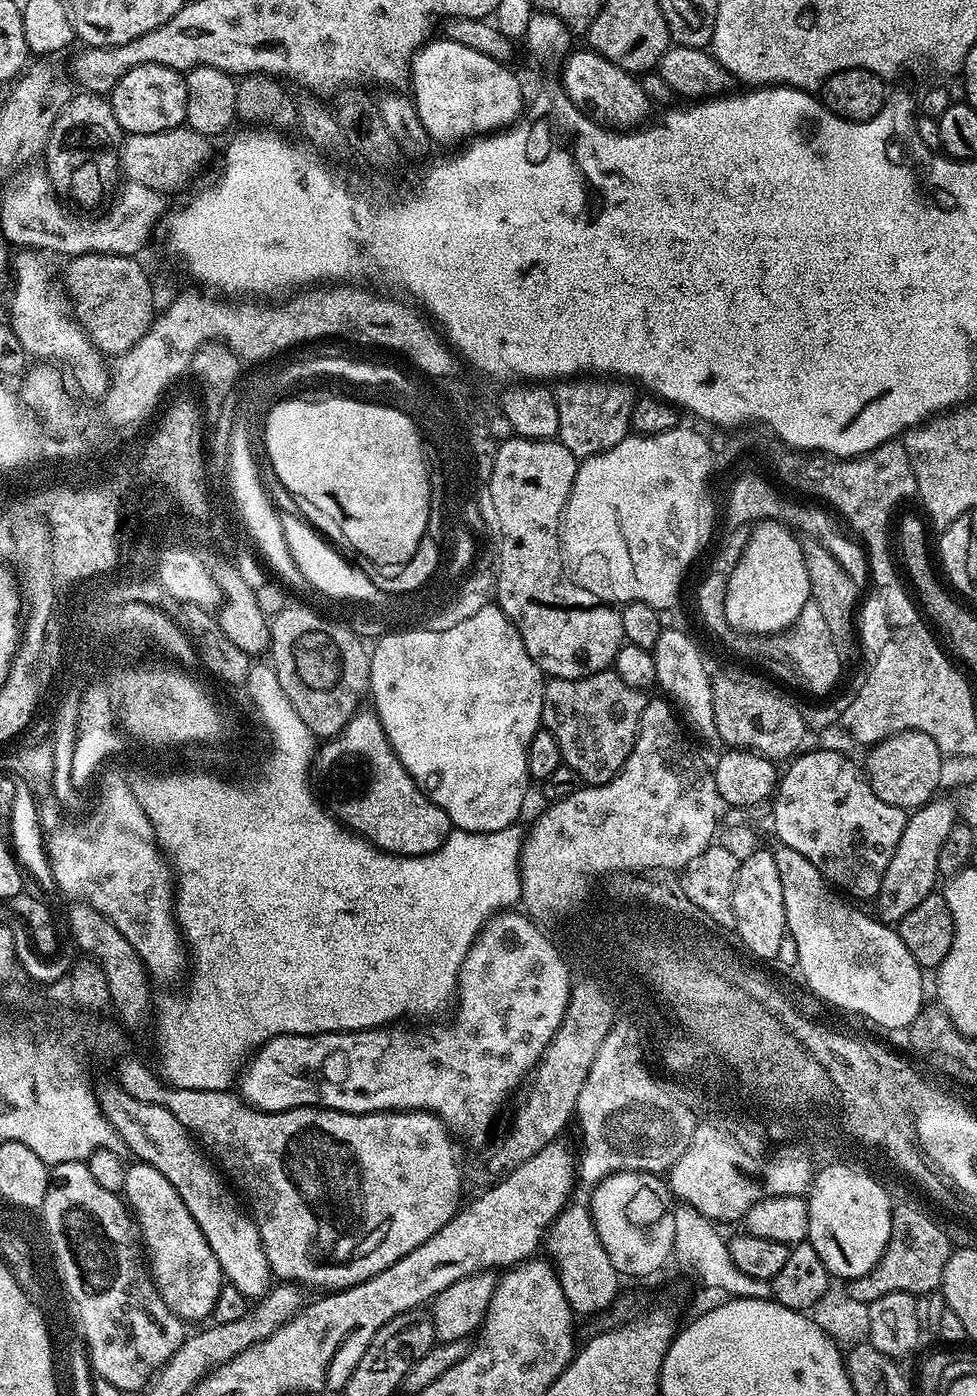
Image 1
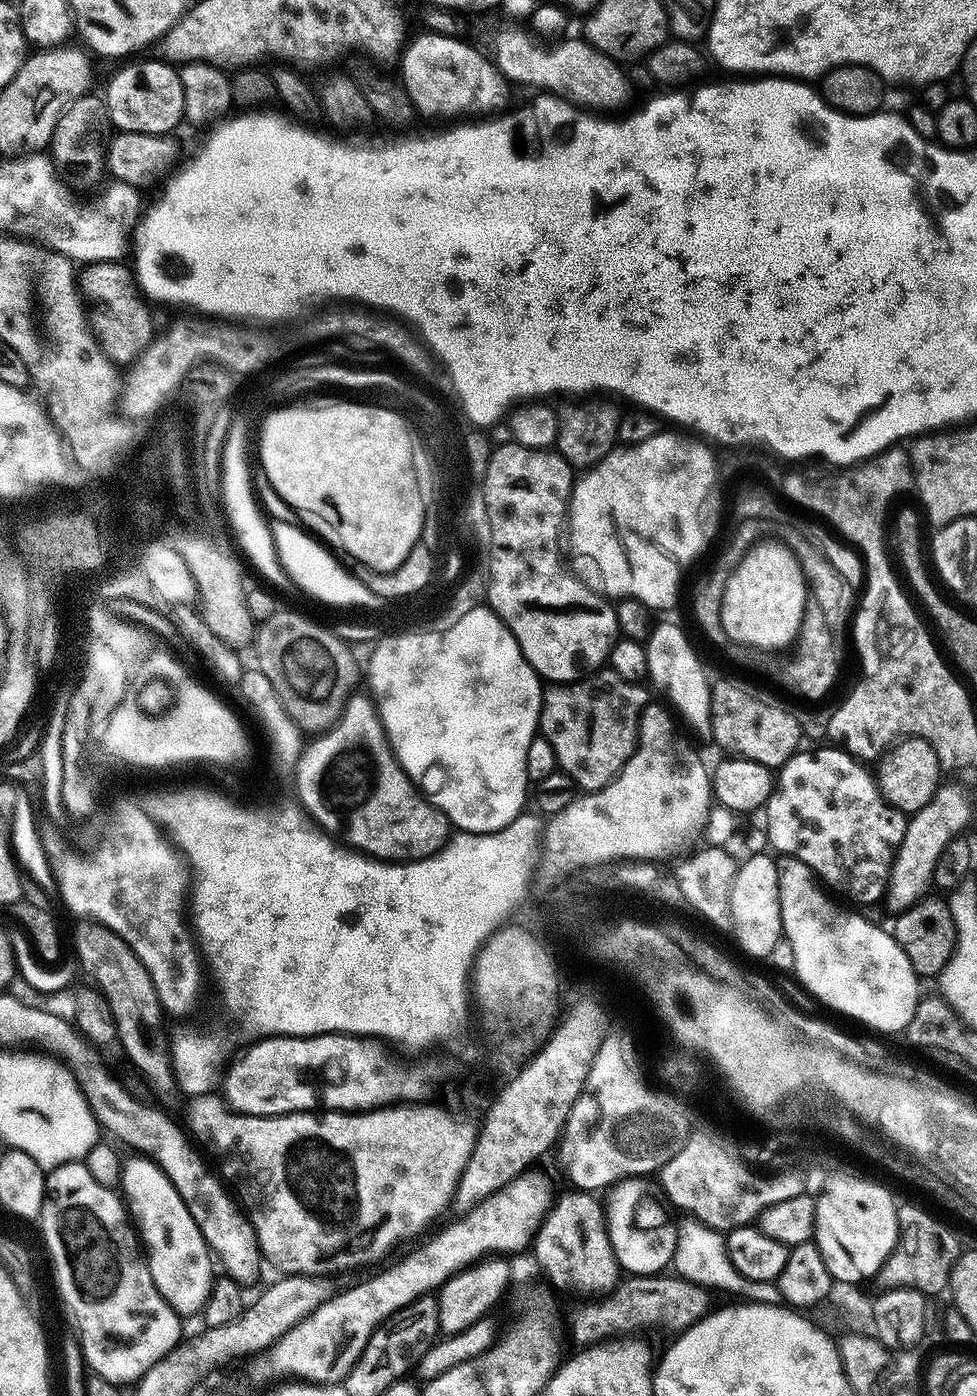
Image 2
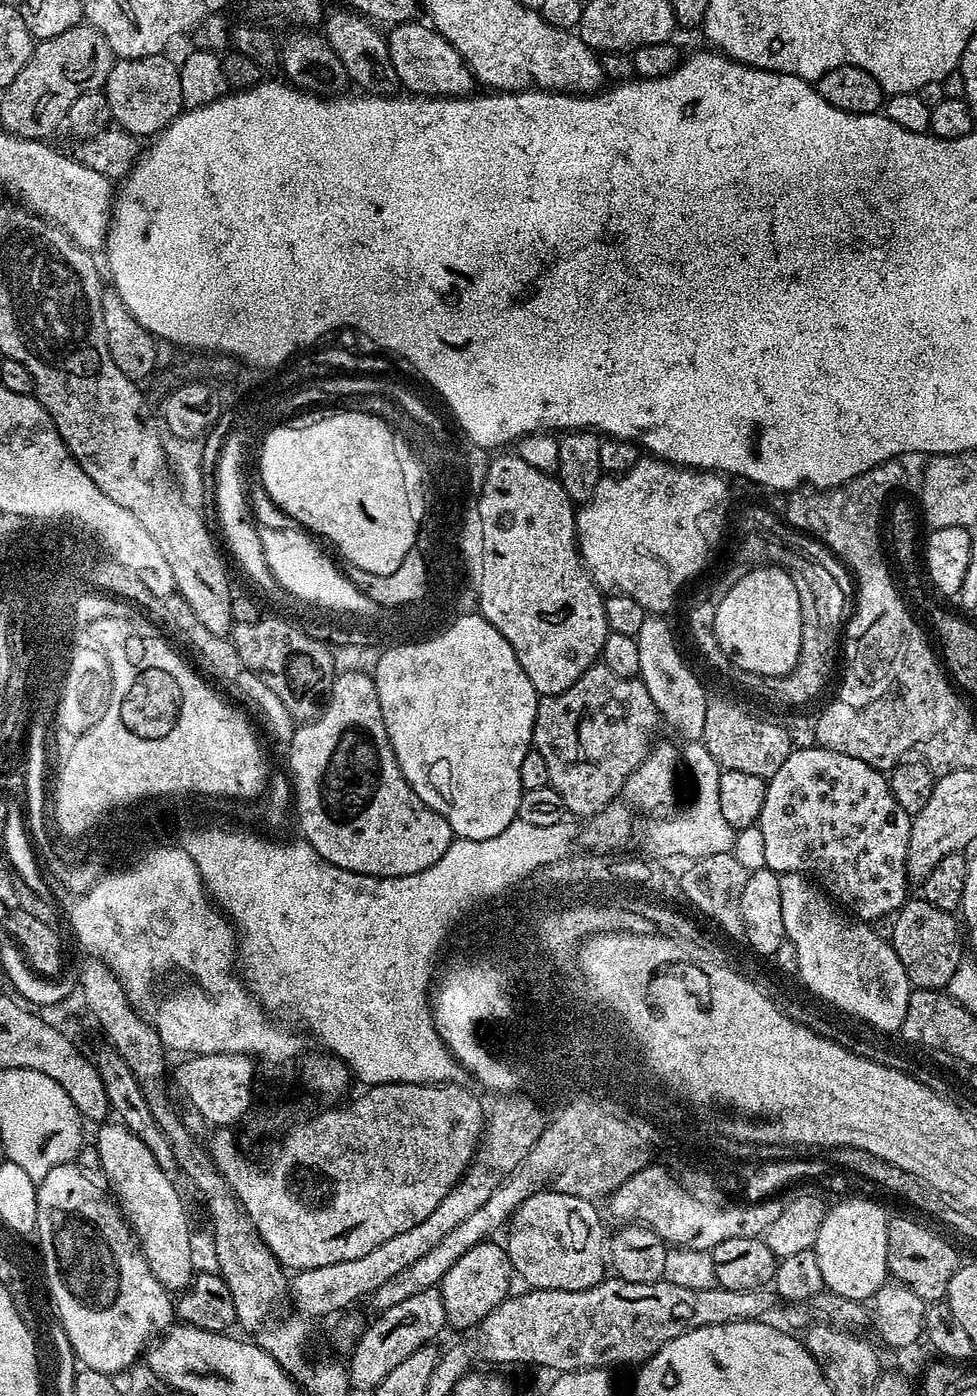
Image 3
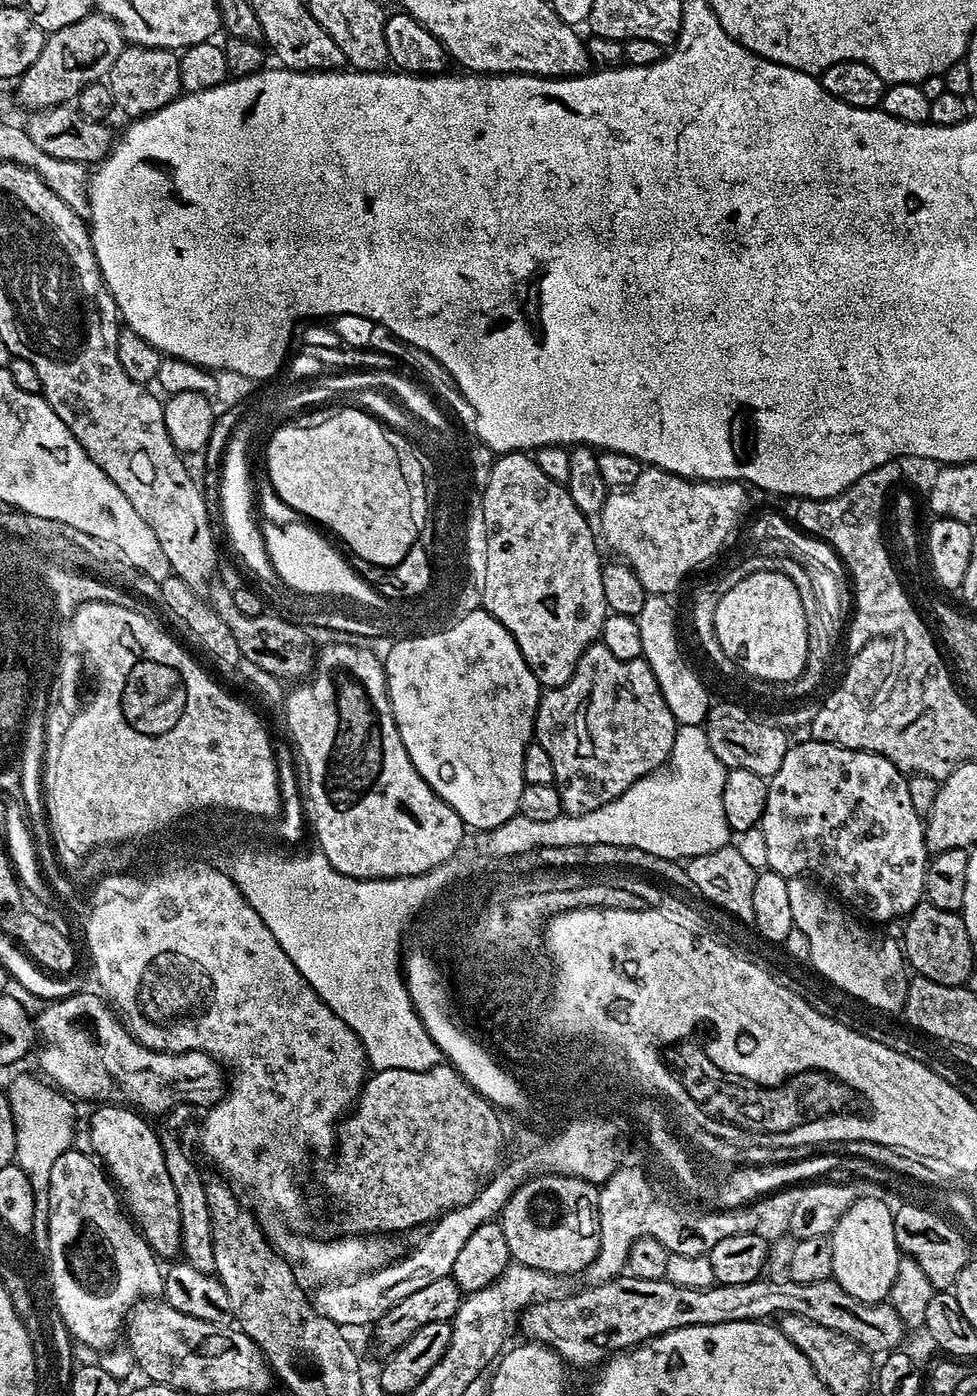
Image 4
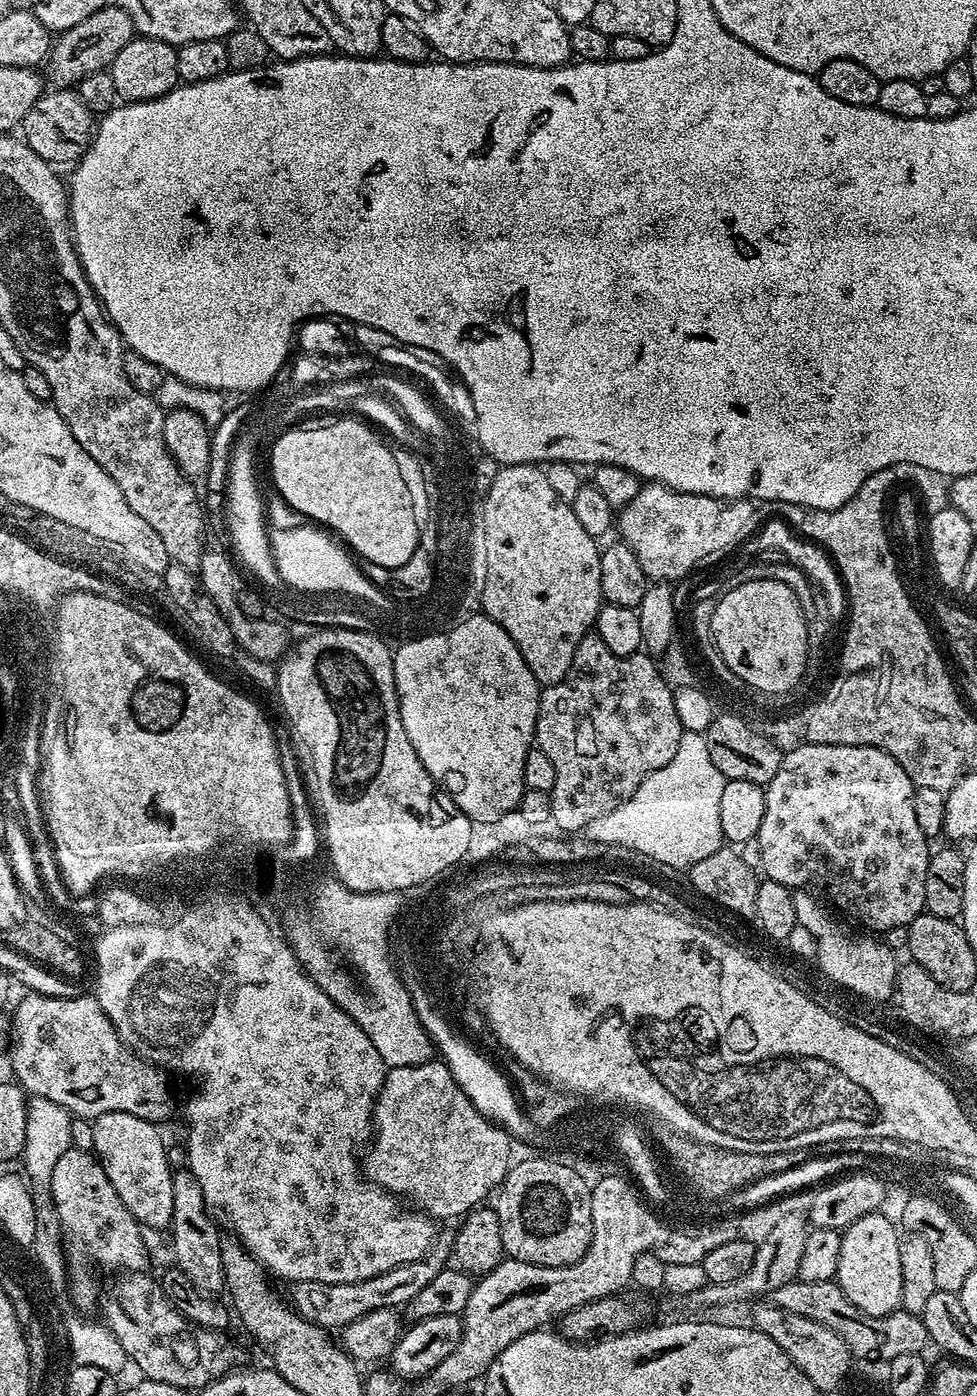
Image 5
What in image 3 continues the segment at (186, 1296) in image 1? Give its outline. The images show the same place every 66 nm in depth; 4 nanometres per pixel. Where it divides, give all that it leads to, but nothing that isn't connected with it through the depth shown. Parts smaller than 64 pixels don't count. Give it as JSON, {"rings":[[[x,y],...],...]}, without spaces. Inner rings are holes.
{"rings":[[[123,1122],[110,1123],[101,1123],[96,1132],[96,1150],[104,1166],[103,1179],[114,1189],[115,1199],[130,1221],[156,1280],[169,1290],[183,1290],[191,1284],[194,1275],[192,1228],[188,1225],[184,1200],[164,1173],[163,1166],[156,1161],[155,1154],[148,1149],[145,1137]]]}

